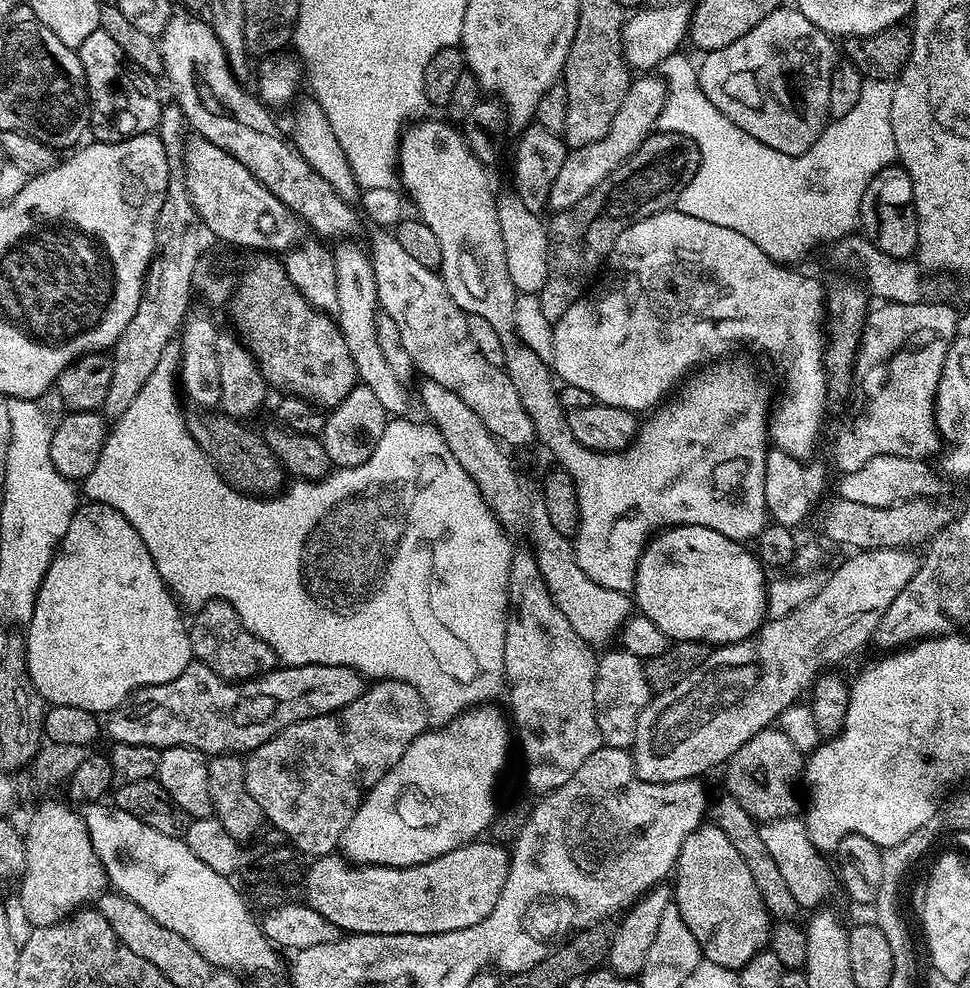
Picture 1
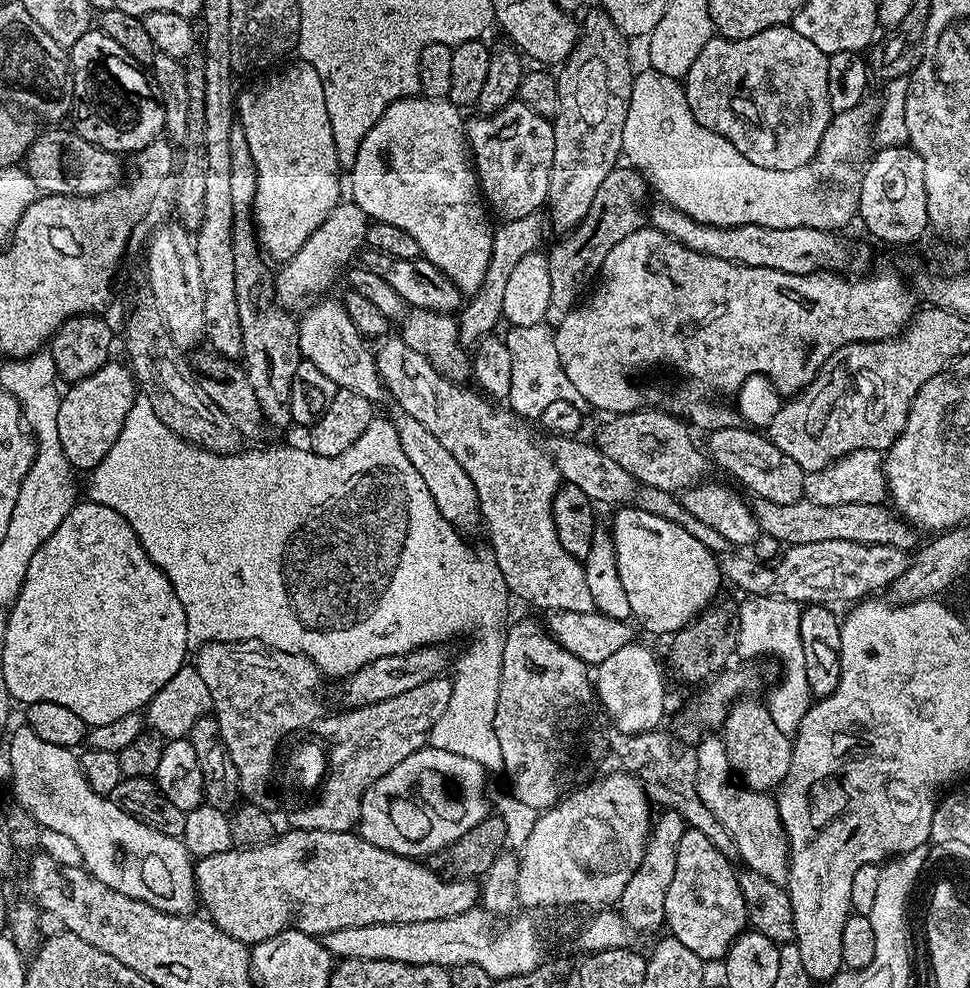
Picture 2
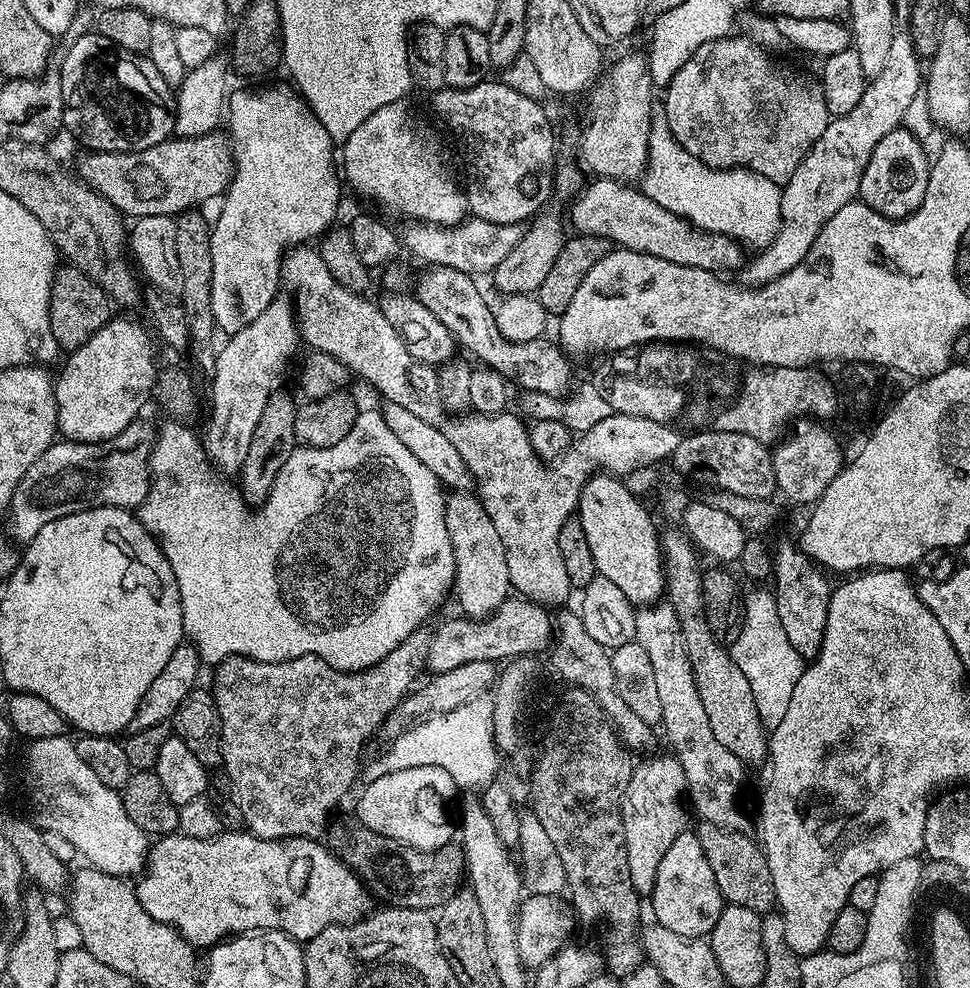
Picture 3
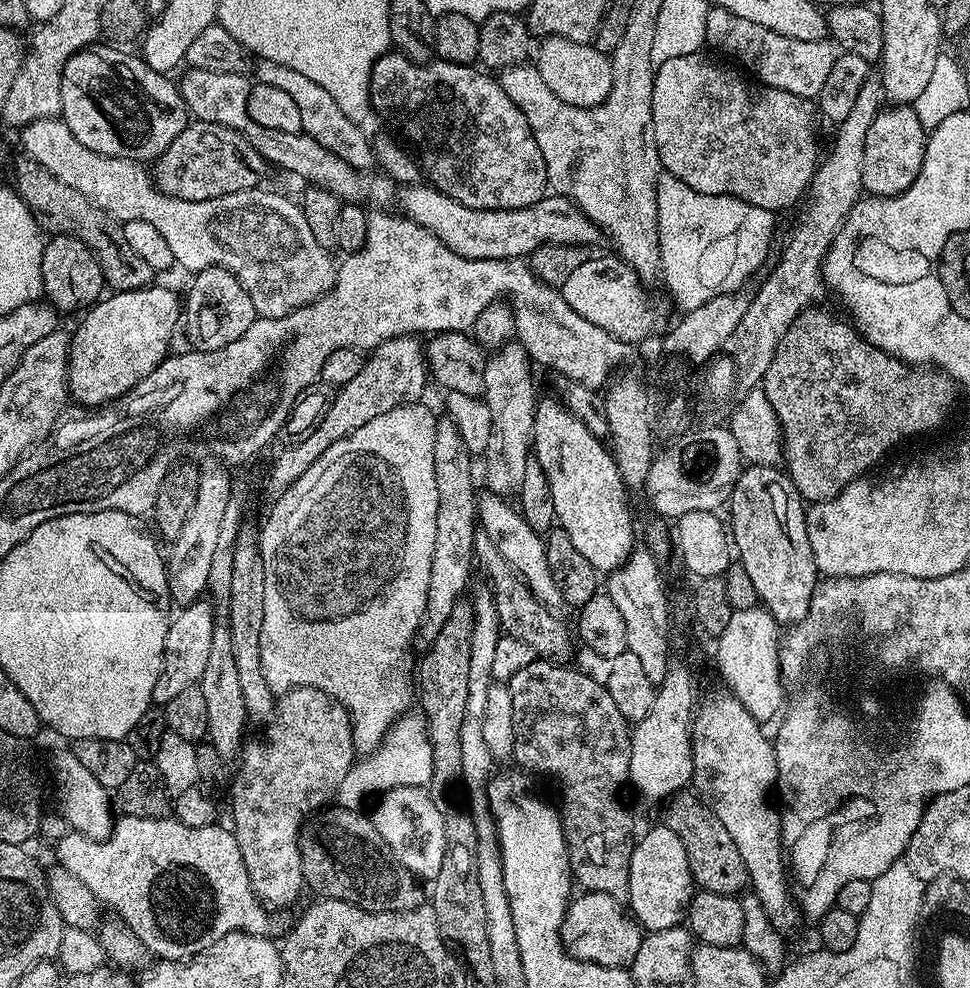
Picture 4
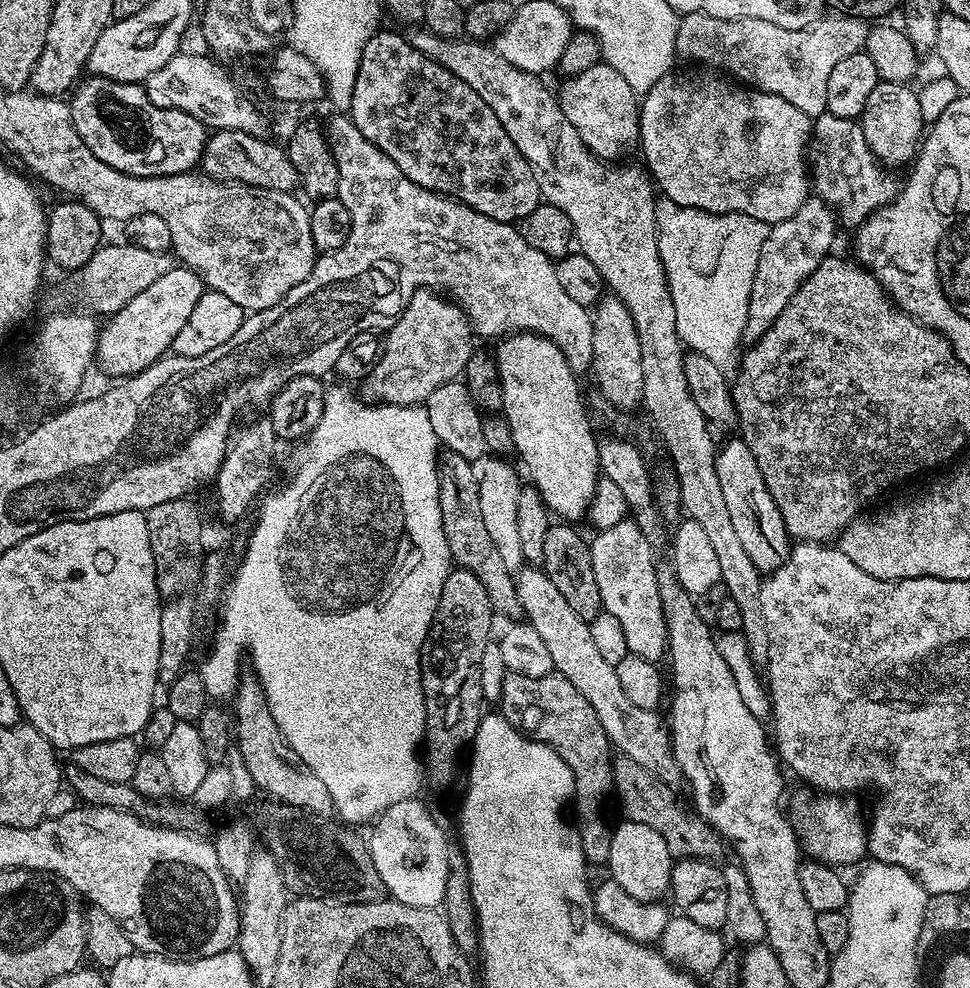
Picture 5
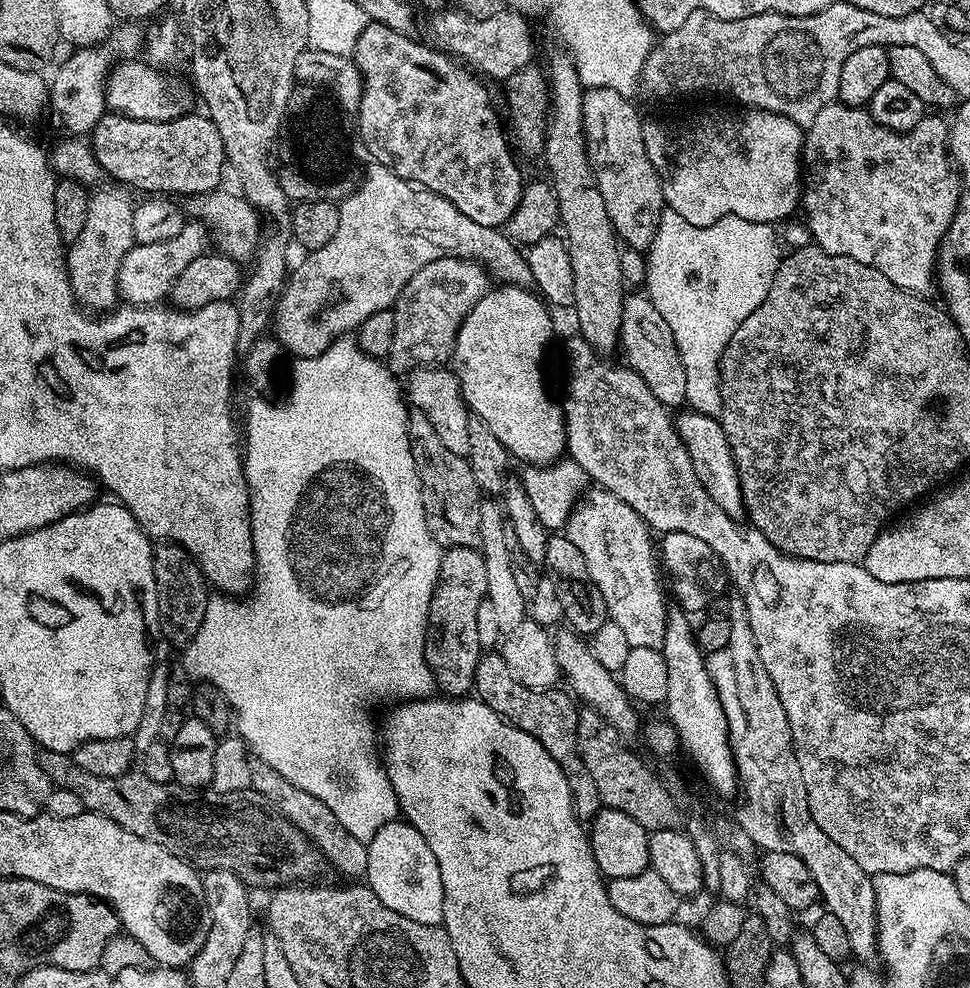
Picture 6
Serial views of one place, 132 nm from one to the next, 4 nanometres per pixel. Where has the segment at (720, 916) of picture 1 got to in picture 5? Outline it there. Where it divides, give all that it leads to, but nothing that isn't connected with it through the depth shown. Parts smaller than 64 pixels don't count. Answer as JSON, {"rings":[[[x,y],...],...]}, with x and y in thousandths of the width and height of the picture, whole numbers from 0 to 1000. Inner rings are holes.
{"rings":[[[646,828],[640,831],[639,835],[636,833],[631,839],[629,864],[625,876],[626,886],[633,893],[637,893],[637,897],[641,897],[641,901],[645,901],[649,909],[658,909],[662,913],[679,912],[680,906],[684,903],[686,906],[693,898],[695,867],[687,856],[687,848],[682,848],[678,840],[662,832]]]}

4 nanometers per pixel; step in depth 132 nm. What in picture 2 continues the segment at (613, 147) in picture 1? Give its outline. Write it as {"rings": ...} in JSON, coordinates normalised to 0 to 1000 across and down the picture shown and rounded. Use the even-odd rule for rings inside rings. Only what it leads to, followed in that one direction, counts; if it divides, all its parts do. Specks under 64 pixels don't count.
{"rings":[[[560,214],[551,217],[542,217],[542,221],[530,221],[521,223],[507,237],[507,256],[505,257],[505,269],[501,269],[501,281],[497,285],[495,295],[486,301],[487,304],[477,309],[472,316],[474,346],[478,350],[489,350],[500,340],[508,339],[512,335],[511,327],[516,327],[520,315],[518,314],[518,302],[522,298],[522,285],[526,277],[530,277],[530,269],[544,255],[552,255],[558,250],[561,243],[561,231],[563,233],[563,219]]]}

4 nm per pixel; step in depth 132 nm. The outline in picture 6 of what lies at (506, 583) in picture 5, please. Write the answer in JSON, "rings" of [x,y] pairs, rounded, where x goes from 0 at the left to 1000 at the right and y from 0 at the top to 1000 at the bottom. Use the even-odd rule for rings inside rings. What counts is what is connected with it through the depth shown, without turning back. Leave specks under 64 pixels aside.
{"rings":[[[422,416],[421,442],[423,443],[423,460],[427,464],[427,472],[431,476],[433,495],[435,496],[435,512],[443,540],[459,556],[472,553],[492,554],[495,549],[497,499],[490,490],[481,465],[468,460],[468,455],[460,455],[460,451],[456,451],[452,439],[447,439],[447,431],[443,431],[439,419],[434,417]]]}

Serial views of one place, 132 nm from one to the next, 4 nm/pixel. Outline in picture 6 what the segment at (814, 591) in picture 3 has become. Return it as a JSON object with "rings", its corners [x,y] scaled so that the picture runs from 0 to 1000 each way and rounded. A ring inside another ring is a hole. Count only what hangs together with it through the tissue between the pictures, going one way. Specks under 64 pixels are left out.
{"rings":[[[712,415],[702,416],[701,419],[702,421],[698,420],[695,425],[697,438],[701,440],[705,454],[711,460],[711,468],[720,488],[724,488],[728,500],[732,500],[732,504],[736,504],[736,508],[740,508],[740,512],[744,516],[748,516],[753,525],[760,528],[766,527],[769,519],[765,496],[763,495],[763,481],[759,475],[757,460],[753,455],[751,444],[744,435],[741,424]]]}

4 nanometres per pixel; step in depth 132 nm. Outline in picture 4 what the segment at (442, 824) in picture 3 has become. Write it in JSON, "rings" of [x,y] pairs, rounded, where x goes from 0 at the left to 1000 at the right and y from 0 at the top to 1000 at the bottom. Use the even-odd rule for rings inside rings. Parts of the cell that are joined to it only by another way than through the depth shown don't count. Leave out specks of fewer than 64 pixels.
{"rings":[[[431,795],[410,796],[395,803],[387,812],[388,819],[381,822],[390,844],[404,863],[405,871],[434,892],[443,893],[456,877],[456,864],[460,860],[458,847],[458,824],[455,815],[445,811],[440,797]]]}

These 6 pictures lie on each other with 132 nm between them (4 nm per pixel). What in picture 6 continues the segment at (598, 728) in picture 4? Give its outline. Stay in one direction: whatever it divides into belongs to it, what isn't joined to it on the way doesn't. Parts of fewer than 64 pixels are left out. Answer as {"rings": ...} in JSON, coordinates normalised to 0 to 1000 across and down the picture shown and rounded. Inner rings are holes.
{"rings":[[[511,658],[500,659],[491,674],[490,703],[498,709],[501,715],[505,715],[505,719],[509,719],[530,735],[542,739],[542,743],[555,747],[555,751],[563,755],[567,767],[571,767],[571,771],[579,775],[579,783],[584,783],[592,824],[599,832],[609,832],[621,817],[616,796],[612,796],[612,787],[608,787],[608,782],[604,780],[594,758],[595,710],[585,699],[577,699],[576,695],[558,698],[538,694],[538,690],[534,690],[526,682],[526,677],[522,675],[522,666],[518,666]]]}

